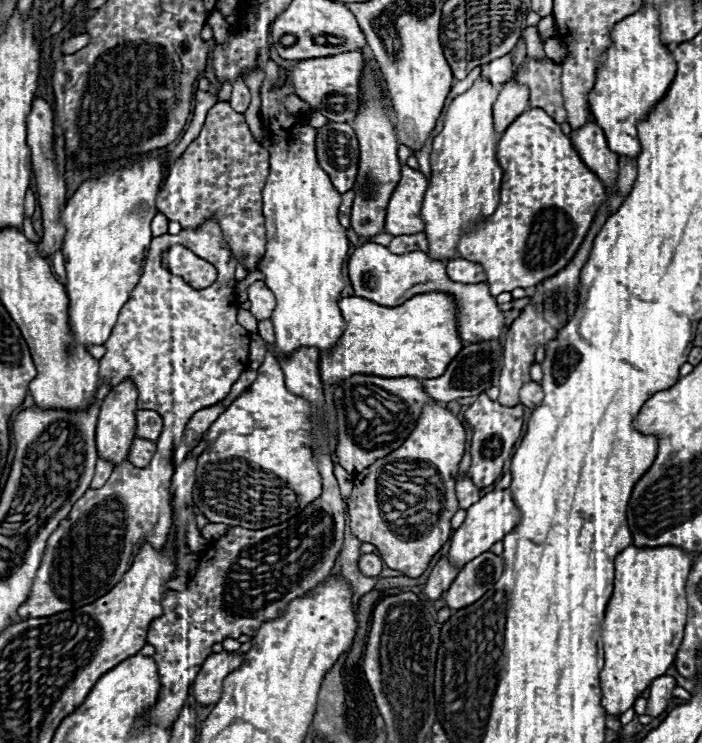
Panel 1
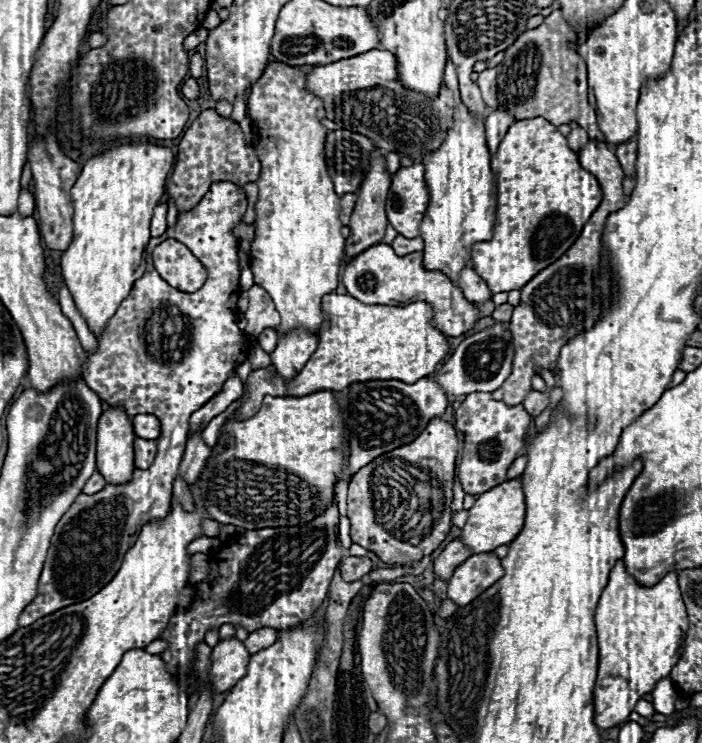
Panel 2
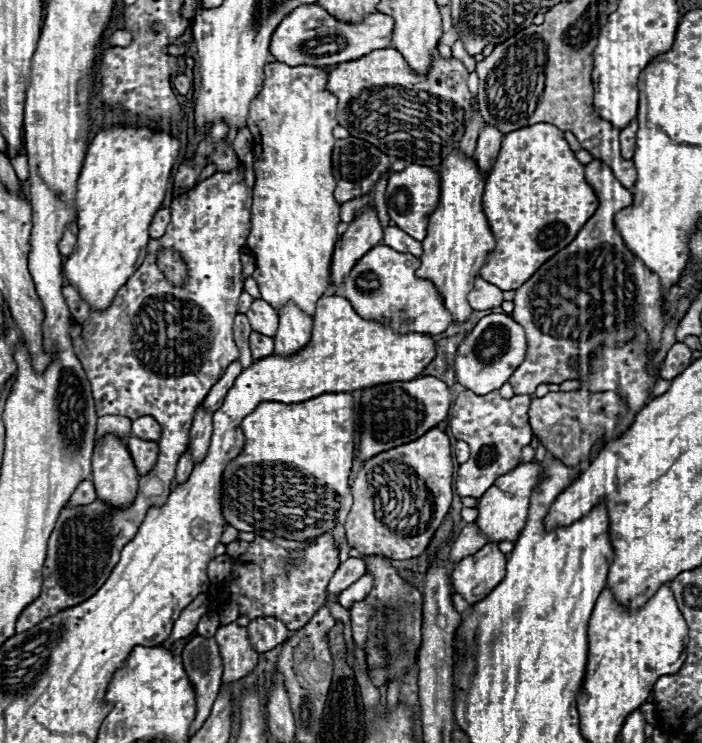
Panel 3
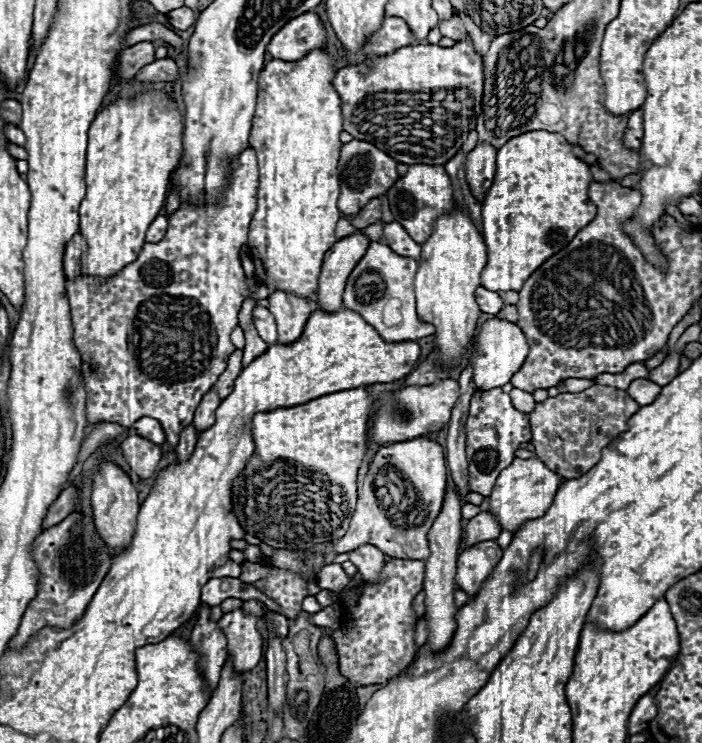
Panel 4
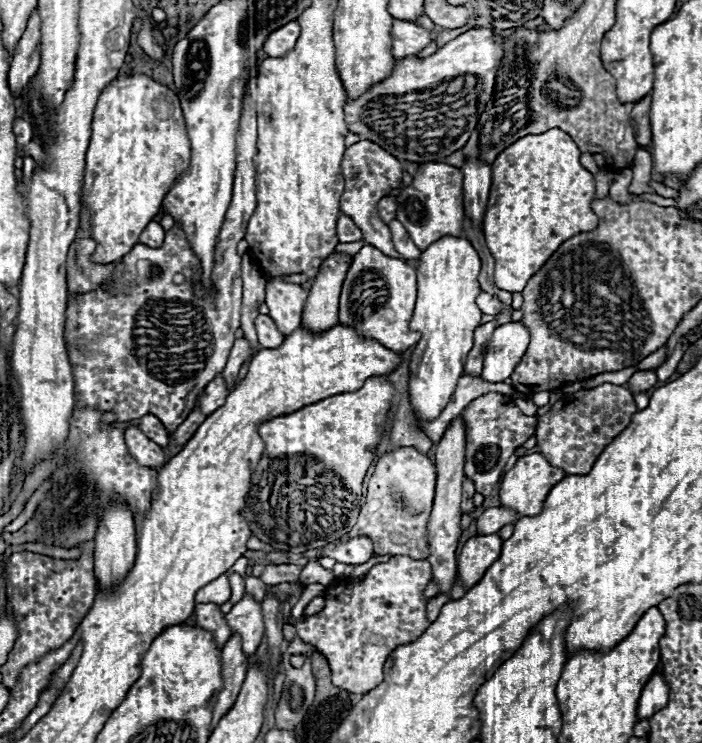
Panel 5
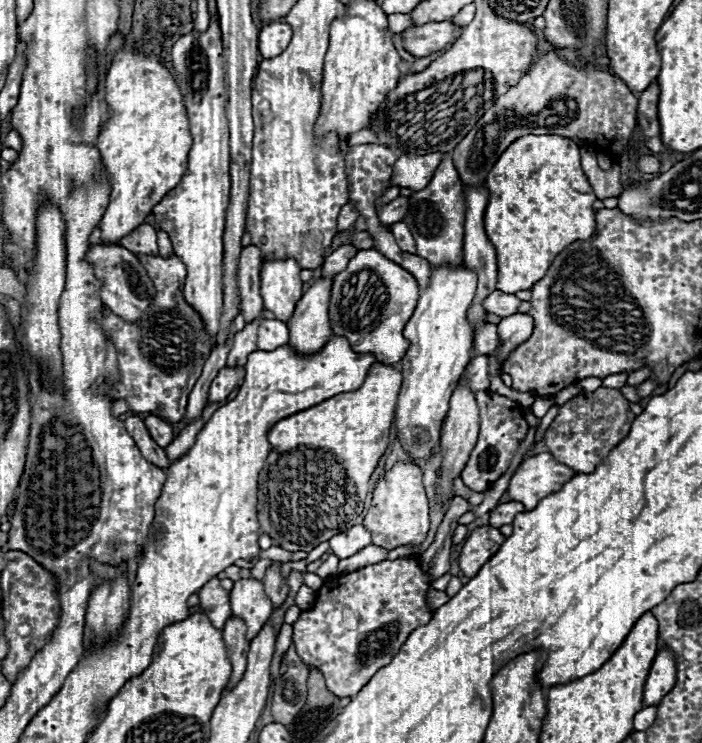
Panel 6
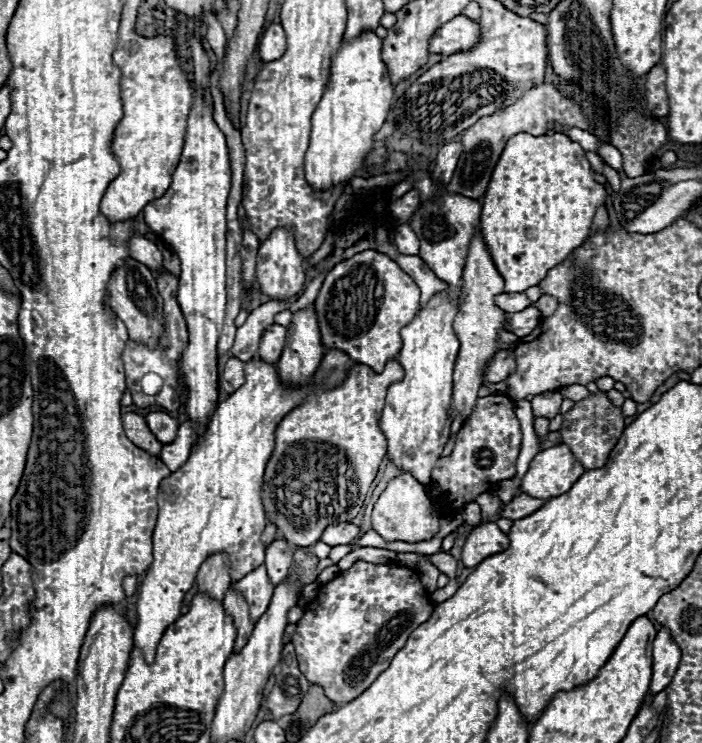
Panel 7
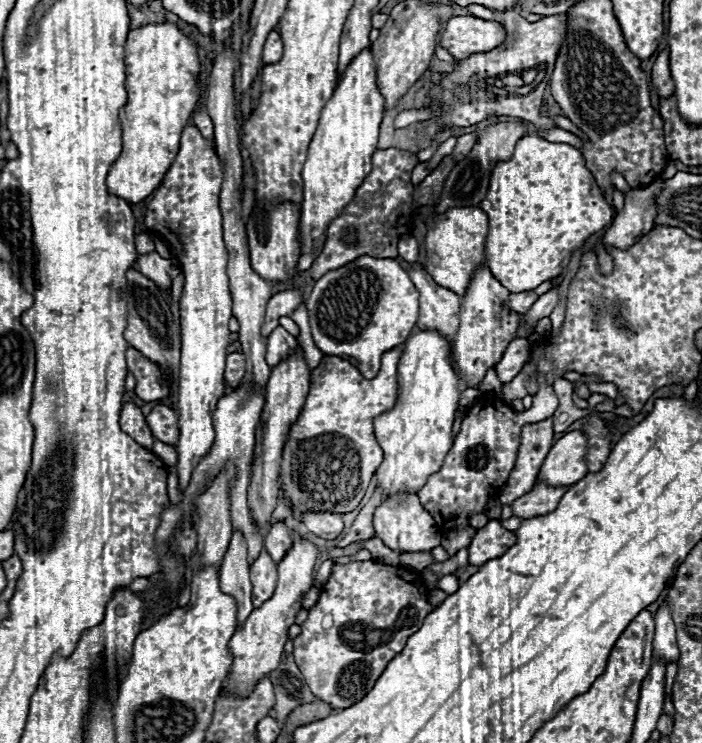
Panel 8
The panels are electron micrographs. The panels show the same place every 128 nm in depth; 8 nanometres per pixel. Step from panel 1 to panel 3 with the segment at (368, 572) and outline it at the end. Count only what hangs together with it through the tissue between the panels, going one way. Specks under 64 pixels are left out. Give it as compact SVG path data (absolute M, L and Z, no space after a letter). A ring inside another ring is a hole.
M348 558L344 564L338 566L338 570L334 572L326 594L328 596L338 596L342 590L346 590L350 584L354 584L360 576L366 574L366 566L362 558Z

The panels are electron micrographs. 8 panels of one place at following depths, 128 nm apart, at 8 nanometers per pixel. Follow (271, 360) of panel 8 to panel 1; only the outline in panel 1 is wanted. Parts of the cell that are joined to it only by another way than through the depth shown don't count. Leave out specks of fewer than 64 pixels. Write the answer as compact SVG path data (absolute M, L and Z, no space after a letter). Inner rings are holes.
M262 280L254 282L250 288L248 288L248 300L250 300L250 312L252 316L262 322L262 320L268 320L276 308L276 302L274 302L274 296L272 292L266 288L266 284Z

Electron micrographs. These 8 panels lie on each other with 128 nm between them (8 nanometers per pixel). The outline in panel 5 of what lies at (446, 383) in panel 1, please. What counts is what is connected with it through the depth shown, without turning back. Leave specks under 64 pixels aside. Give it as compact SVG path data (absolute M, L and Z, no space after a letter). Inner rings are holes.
M508 322L494 330L490 348L484 356L482 376L488 382L504 382L514 372L524 348L528 348L530 334L522 322Z

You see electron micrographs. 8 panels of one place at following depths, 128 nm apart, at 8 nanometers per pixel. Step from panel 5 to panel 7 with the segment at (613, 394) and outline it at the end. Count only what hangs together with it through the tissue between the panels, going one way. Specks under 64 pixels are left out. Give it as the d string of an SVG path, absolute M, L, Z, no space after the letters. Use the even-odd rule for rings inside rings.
M596 392L590 398L576 402L576 406L566 412L566 420L560 428L560 434L562 434L562 442L572 448L580 464L586 470L596 470L606 464L610 450L616 446L618 438L622 436L622 430L624 430L622 408L612 406L604 392Z

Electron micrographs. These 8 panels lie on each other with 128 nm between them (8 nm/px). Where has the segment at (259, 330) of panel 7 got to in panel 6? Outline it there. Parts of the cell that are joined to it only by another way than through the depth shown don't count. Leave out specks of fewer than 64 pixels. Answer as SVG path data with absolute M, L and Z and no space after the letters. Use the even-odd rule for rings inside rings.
M260 314L258 318L254 318L252 322L248 322L244 326L244 330L236 332L234 346L232 346L230 354L228 354L228 366L244 366L248 354L252 354L252 352L258 350L256 348L256 332L258 332L258 326L260 326L262 320L264 320L264 316Z

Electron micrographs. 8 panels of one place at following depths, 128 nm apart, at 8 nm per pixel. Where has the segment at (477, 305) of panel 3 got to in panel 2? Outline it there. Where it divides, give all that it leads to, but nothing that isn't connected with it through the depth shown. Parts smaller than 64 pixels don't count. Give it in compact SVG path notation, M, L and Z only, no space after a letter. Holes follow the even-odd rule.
M464 268L464 272L460 272L458 276L458 286L464 292L464 298L468 302L474 304L482 304L486 300L492 300L492 292L490 288L484 284L484 280L480 280L480 276L472 270L472 268Z

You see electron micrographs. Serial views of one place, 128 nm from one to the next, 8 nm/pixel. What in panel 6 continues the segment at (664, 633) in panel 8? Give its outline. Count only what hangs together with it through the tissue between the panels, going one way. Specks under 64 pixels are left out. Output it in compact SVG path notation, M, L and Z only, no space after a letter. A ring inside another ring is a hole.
M668 646L658 648L658 654L652 662L646 686L644 686L644 704L656 706L676 684L676 658Z

